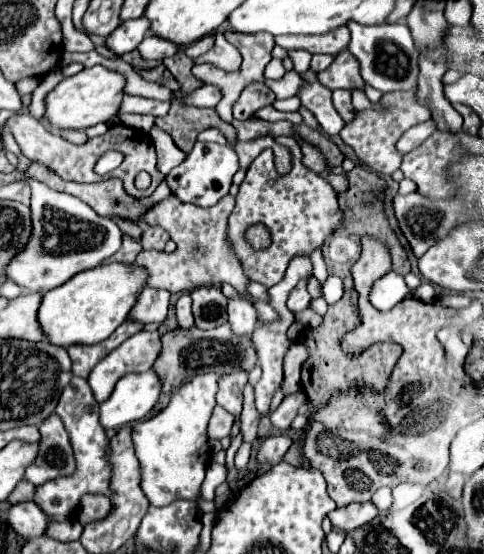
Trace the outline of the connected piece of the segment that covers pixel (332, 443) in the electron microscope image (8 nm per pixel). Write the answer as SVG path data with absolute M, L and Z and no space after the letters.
M363 238L361 258L351 270L359 292L357 306L361 324L341 338L341 348L347 354L361 354L377 342L401 344L403 354L391 372L389 384L383 392L349 388L345 394L333 394L325 408L315 408L311 400L305 400L309 406L309 430L305 434L303 454L309 464L325 476L327 492L335 504L345 506L327 514L331 526L341 532L351 532L377 516L379 510L367 500L371 500L373 492L381 486L393 488L401 482L429 484L439 478L449 464L449 444L457 432L457 420L451 414L435 416L435 412L425 408L431 402L429 388L435 384L433 378L445 364L445 350L437 340L437 332L453 320L453 314L421 300L401 300L389 312L375 310L369 304L371 284L389 270L389 250L379 240Z

